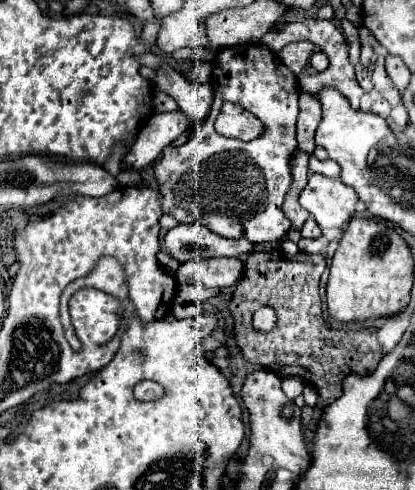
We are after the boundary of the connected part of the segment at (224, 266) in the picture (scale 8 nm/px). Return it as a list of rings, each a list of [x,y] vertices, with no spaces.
[[[210,258],[190,260],[180,264],[176,272],[178,284],[200,284],[204,288],[228,288],[242,276],[242,262],[238,258]]]

